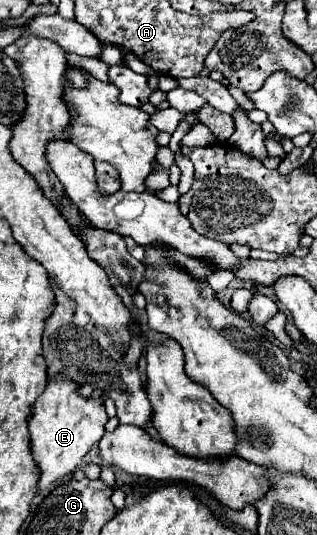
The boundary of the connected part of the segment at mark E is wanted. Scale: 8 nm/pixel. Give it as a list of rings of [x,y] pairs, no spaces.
[[[66,377],[48,379],[44,393],[36,399],[34,413],[30,417],[30,449],[32,459],[40,469],[36,491],[54,489],[62,479],[70,477],[80,465],[86,453],[102,439],[108,415],[102,399],[84,399],[76,393],[78,385]]]

